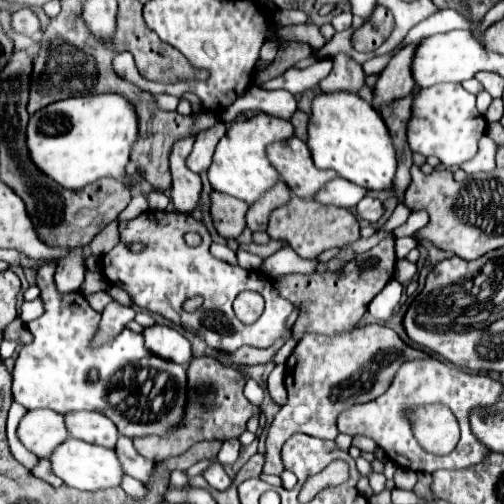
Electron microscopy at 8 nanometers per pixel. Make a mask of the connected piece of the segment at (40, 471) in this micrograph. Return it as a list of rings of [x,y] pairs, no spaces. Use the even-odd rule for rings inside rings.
[[[38,460],[38,464],[32,468],[32,474],[36,476],[36,478],[42,478],[44,482],[48,482],[48,484],[52,484],[52,486],[62,486],[62,480],[52,472],[52,464],[50,464],[50,460]]]

